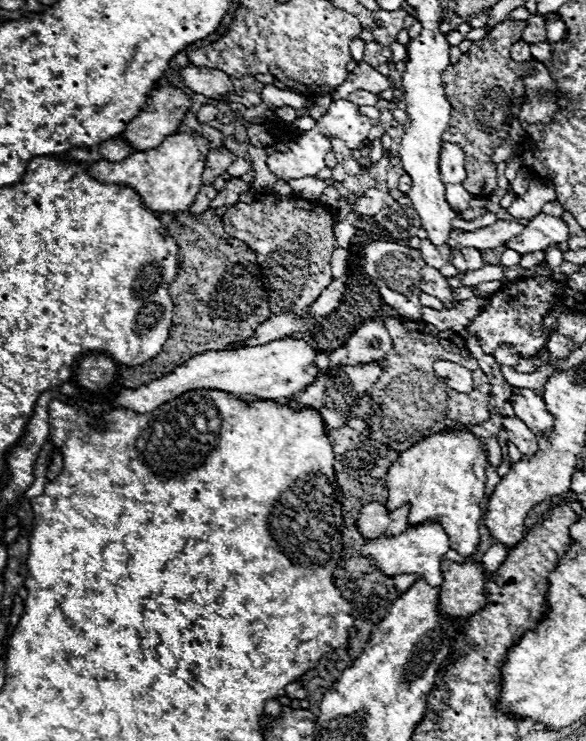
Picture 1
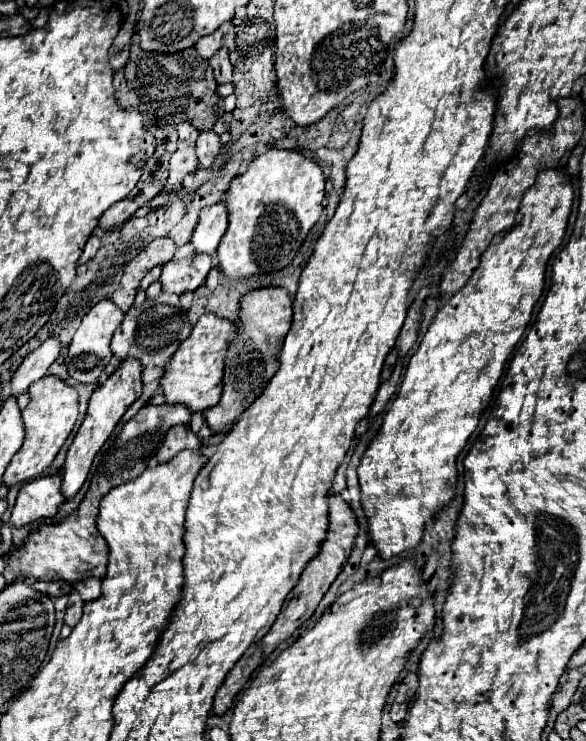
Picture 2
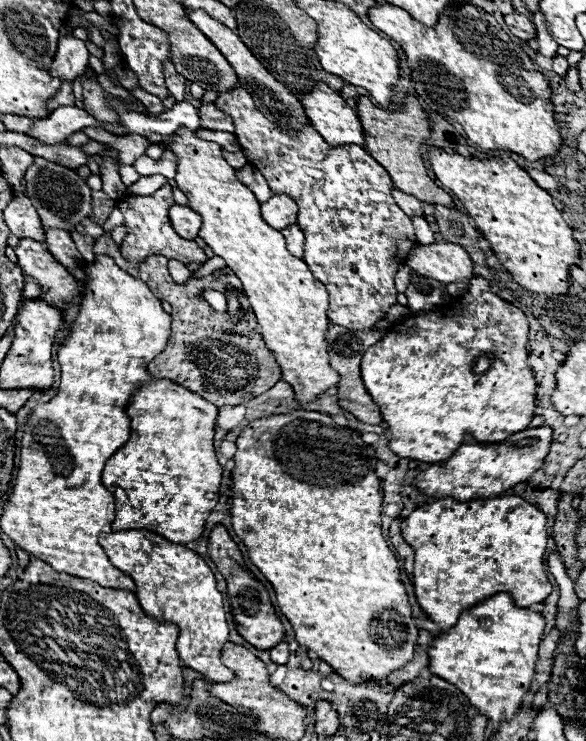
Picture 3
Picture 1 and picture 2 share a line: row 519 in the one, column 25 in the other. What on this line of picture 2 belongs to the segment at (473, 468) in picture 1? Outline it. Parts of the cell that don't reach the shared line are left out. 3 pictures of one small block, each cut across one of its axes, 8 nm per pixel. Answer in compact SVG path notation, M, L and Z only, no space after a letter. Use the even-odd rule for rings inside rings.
M44 376L42 380L34 382L28 388L28 392L30 392L30 404L22 412L26 438L22 448L18 450L18 454L14 454L14 458L10 460L4 472L4 484L8 488L42 476L42 472L54 462L56 454L60 452L66 438L70 436L74 422L78 418L78 394L72 386L62 382L58 376Z

